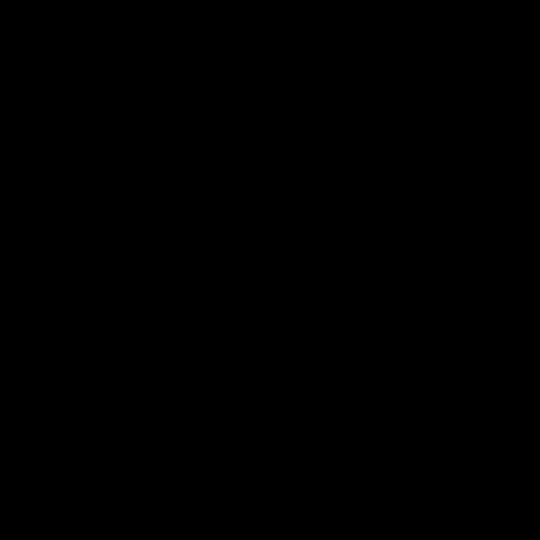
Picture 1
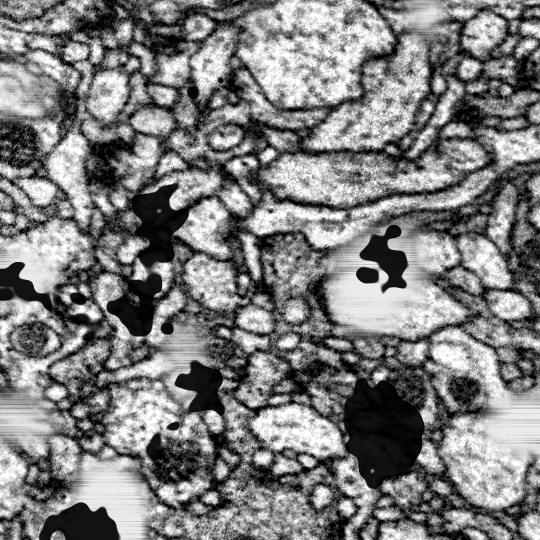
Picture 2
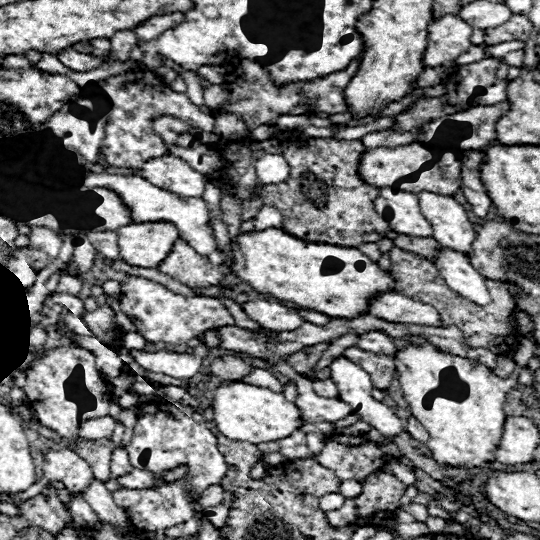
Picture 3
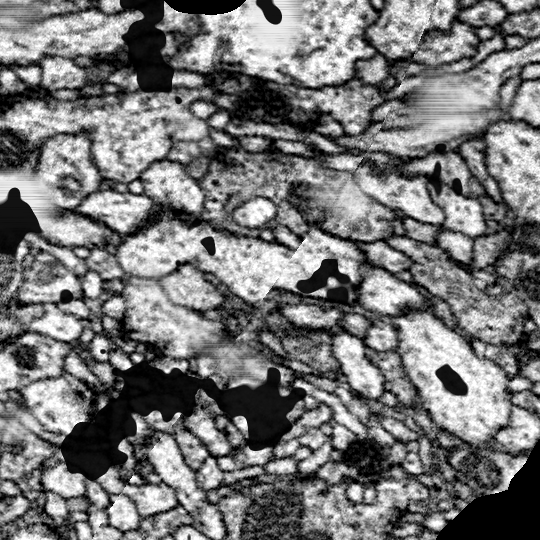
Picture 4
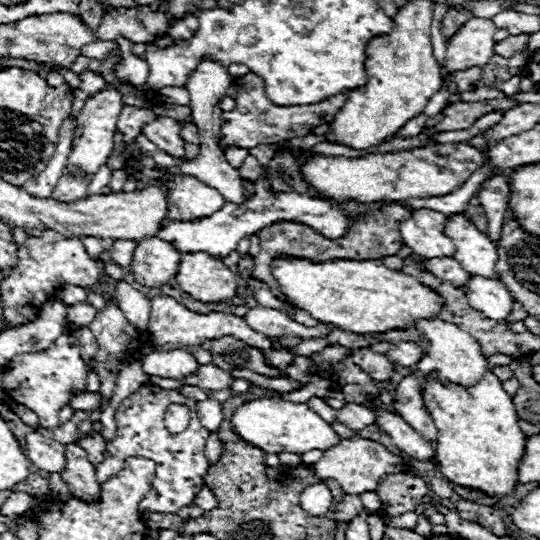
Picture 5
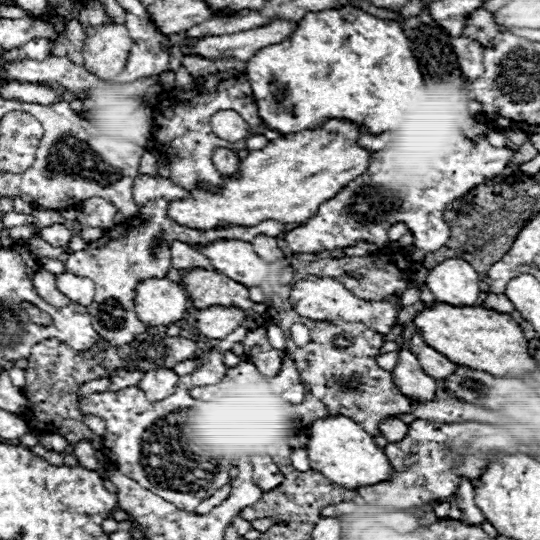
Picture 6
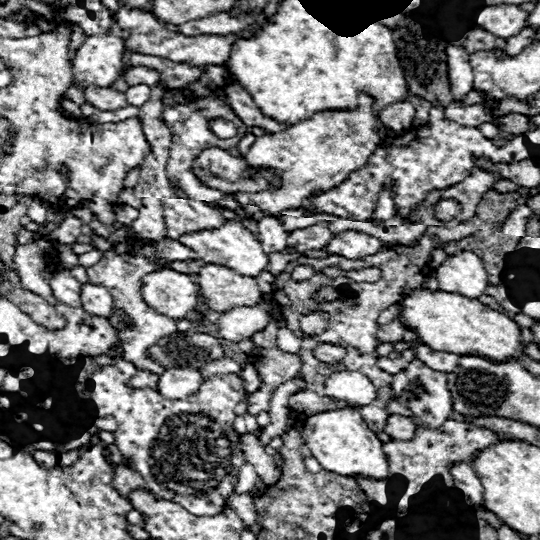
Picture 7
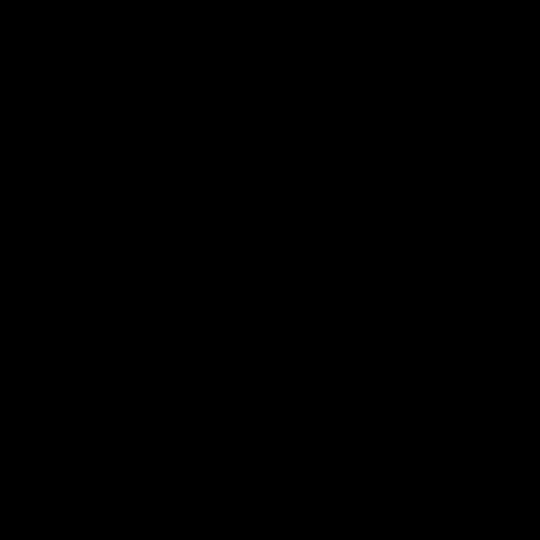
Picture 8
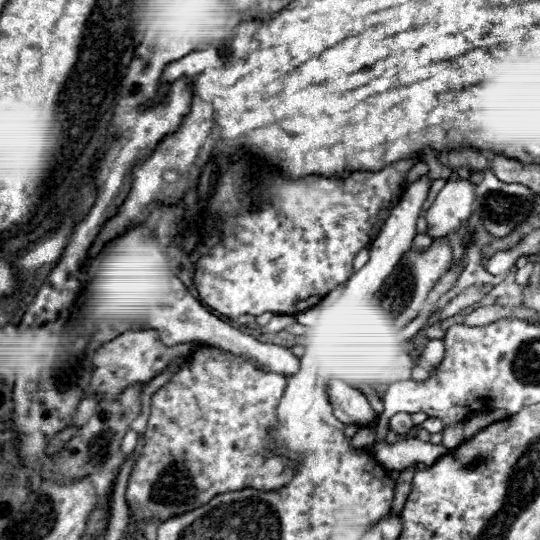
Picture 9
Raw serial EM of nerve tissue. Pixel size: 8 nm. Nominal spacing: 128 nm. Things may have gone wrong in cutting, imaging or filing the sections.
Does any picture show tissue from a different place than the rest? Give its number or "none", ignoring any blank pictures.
9

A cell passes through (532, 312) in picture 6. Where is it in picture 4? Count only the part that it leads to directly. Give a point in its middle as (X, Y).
(464, 215)

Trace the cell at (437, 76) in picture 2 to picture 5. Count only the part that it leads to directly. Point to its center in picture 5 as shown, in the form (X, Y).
(439, 43)

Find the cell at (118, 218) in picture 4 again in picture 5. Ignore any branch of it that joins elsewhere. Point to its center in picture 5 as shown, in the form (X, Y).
(218, 236)

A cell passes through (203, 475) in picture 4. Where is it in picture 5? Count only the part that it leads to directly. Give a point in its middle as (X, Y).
(205, 499)

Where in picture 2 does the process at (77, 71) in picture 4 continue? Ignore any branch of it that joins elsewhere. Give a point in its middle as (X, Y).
(65, 165)

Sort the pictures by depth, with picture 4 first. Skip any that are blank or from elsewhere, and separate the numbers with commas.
4, 3, 5, 2, 7, 6

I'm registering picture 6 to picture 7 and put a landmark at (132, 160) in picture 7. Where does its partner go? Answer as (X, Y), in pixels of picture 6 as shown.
(144, 161)

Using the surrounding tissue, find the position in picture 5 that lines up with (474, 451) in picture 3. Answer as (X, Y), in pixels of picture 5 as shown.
(485, 460)

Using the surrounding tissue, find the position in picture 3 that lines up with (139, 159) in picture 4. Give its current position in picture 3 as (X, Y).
(135, 139)

